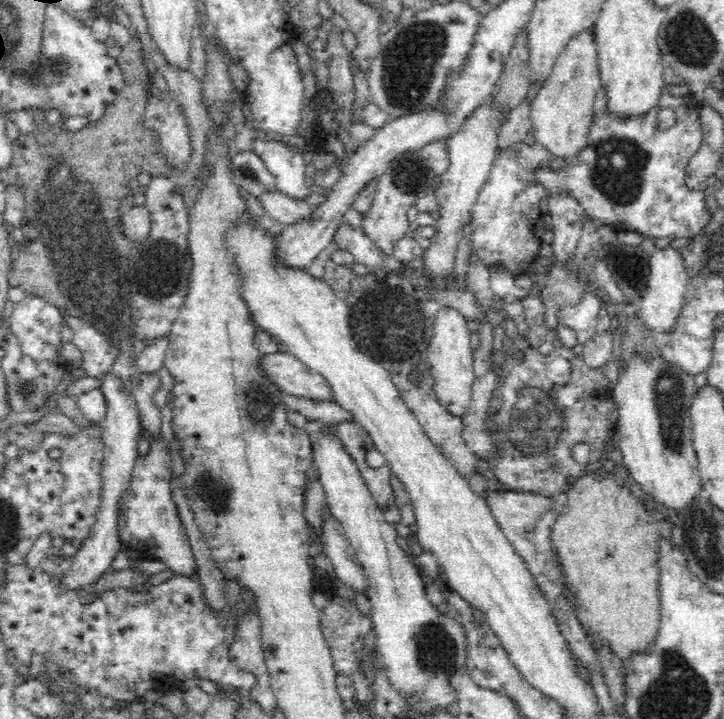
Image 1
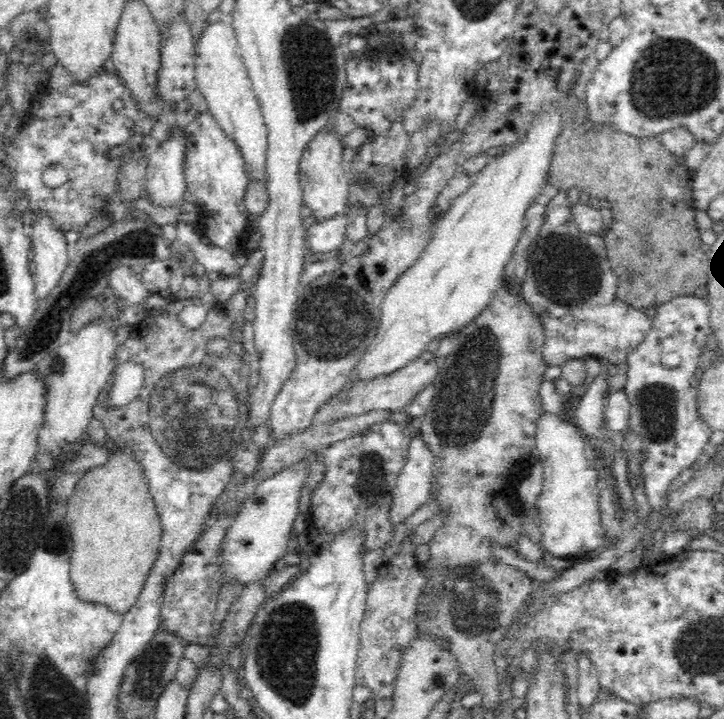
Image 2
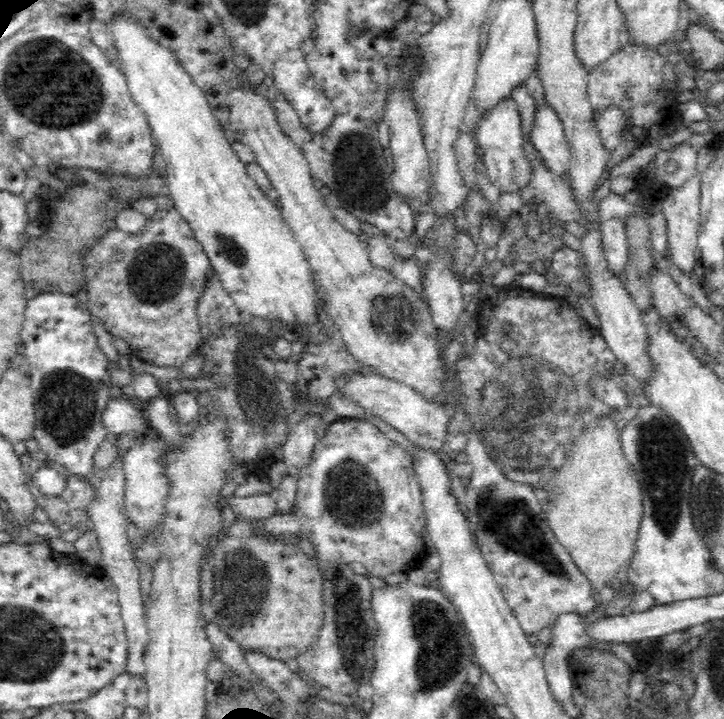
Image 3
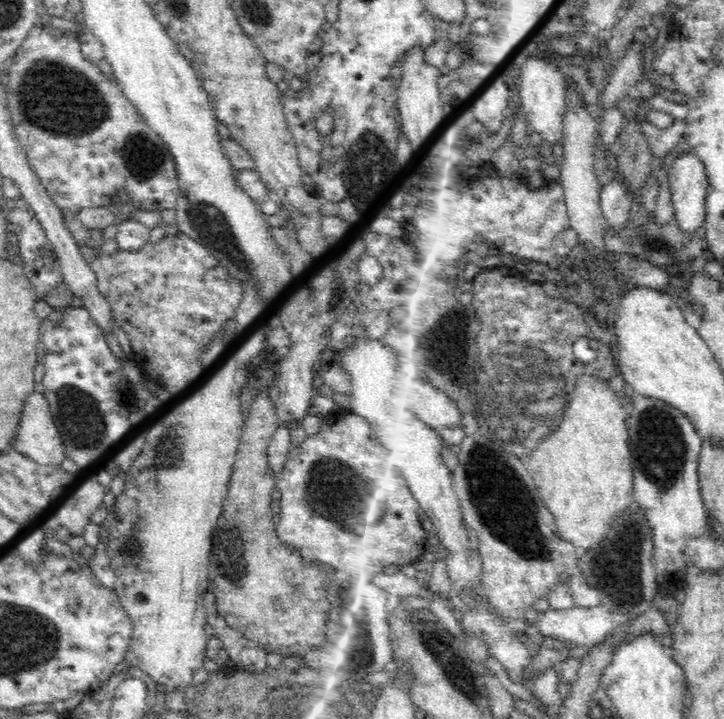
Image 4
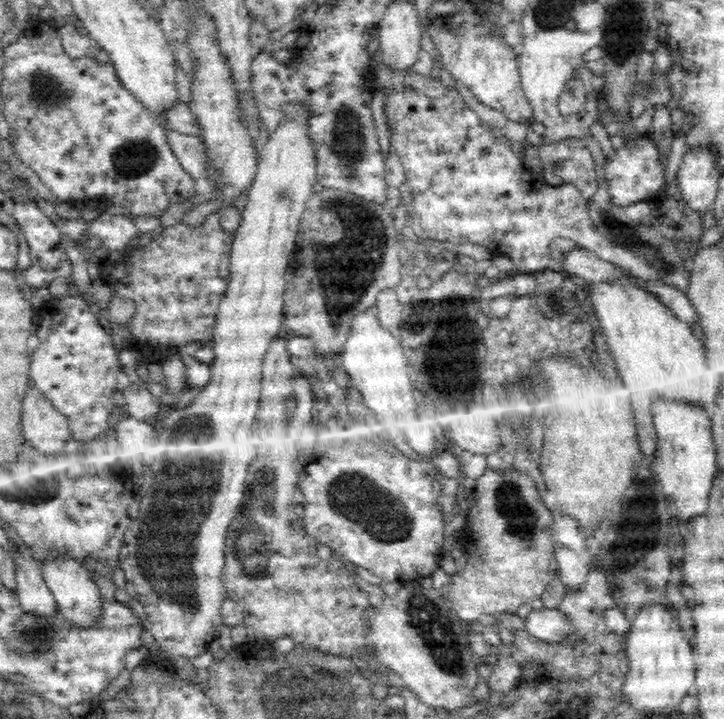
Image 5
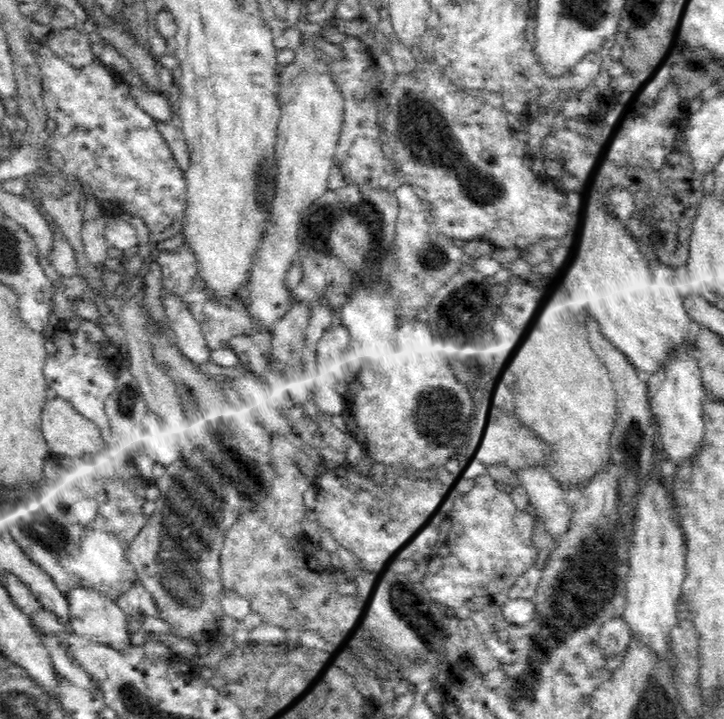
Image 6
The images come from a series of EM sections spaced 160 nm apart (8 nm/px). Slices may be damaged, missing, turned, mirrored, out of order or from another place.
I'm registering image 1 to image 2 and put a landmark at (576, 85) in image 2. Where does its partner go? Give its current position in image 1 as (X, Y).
(147, 85)

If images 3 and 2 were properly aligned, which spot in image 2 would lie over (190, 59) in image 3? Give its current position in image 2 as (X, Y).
(533, 59)

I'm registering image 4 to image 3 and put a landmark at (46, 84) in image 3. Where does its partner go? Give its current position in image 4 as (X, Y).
(49, 94)

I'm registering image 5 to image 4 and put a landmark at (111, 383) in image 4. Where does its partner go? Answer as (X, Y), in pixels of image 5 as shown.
(93, 366)

